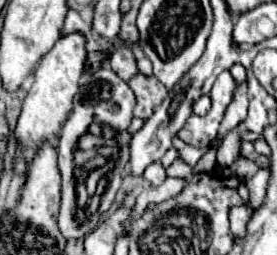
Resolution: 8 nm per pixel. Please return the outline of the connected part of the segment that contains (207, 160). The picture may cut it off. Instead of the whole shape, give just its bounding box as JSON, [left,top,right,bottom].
[195,149,215,173]

